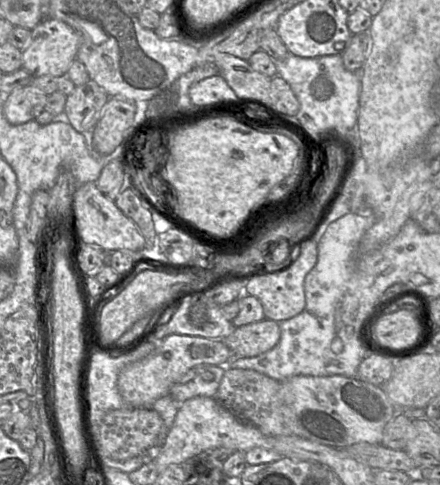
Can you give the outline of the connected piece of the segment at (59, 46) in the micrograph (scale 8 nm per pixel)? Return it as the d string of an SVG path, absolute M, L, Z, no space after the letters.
M46 17L31 30L31 44L22 51L22 68L34 77L66 76L79 46L80 37L71 26Z

